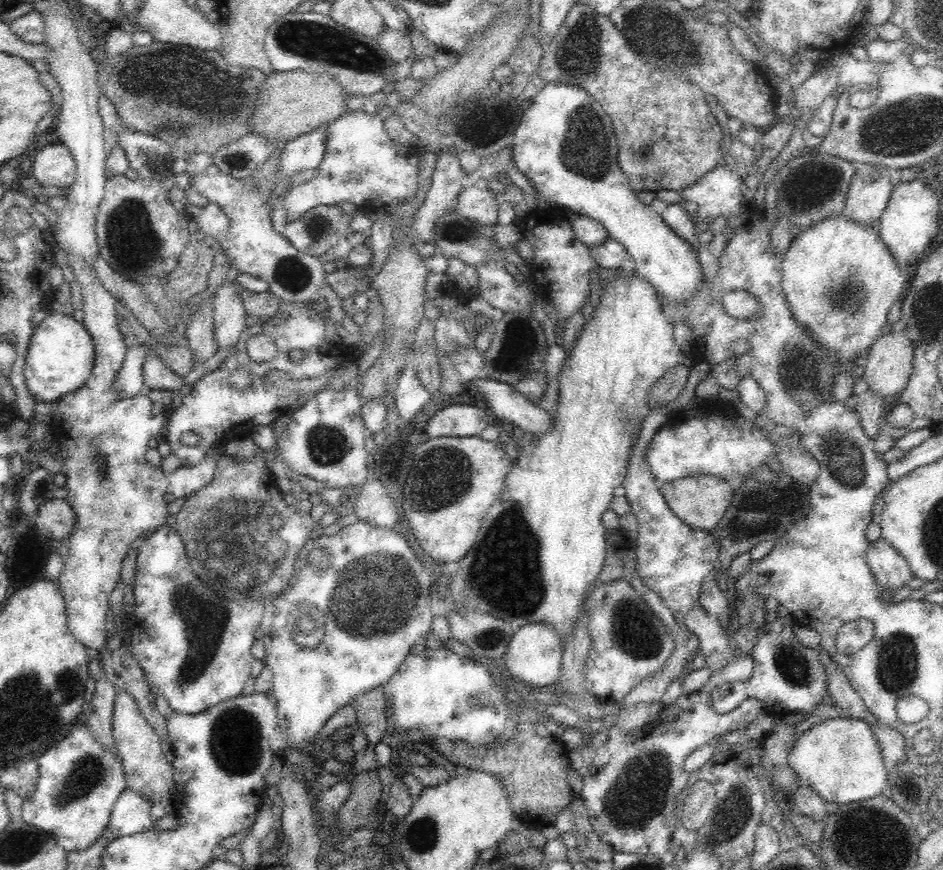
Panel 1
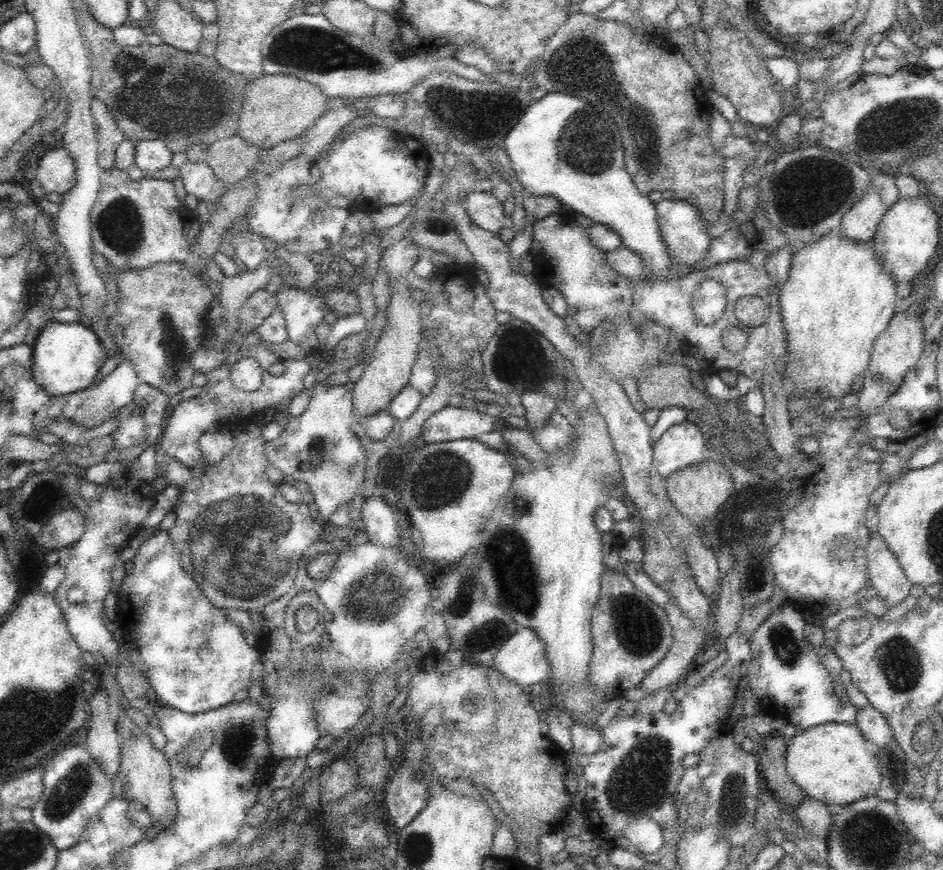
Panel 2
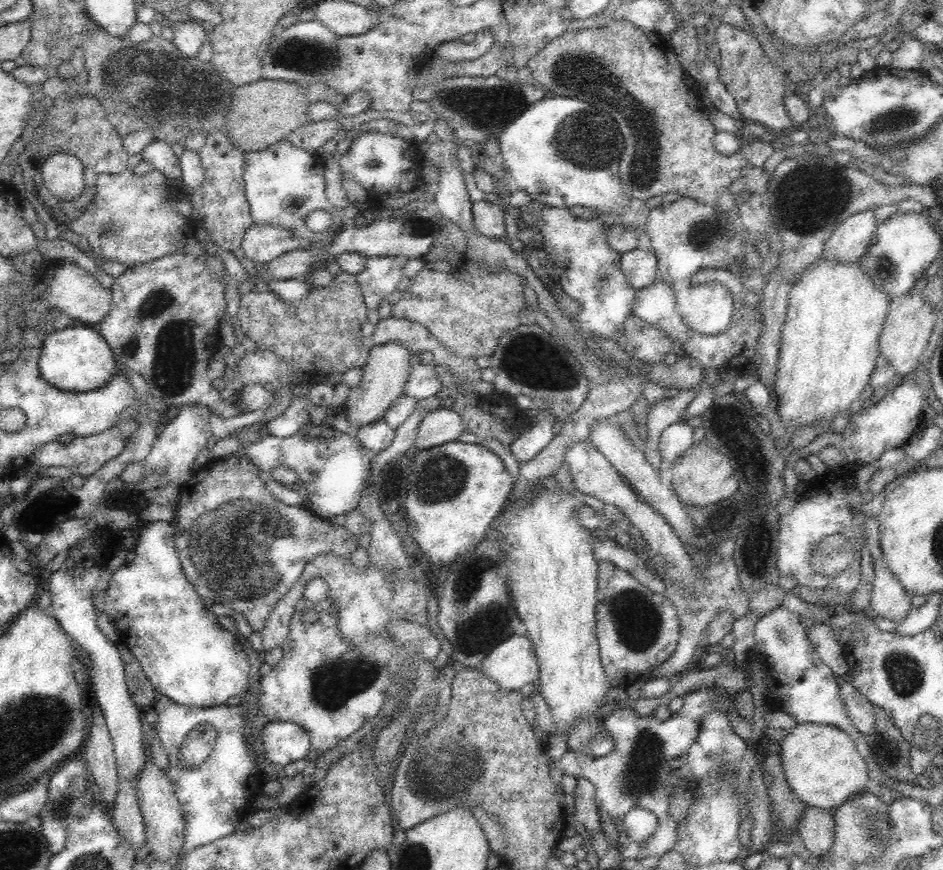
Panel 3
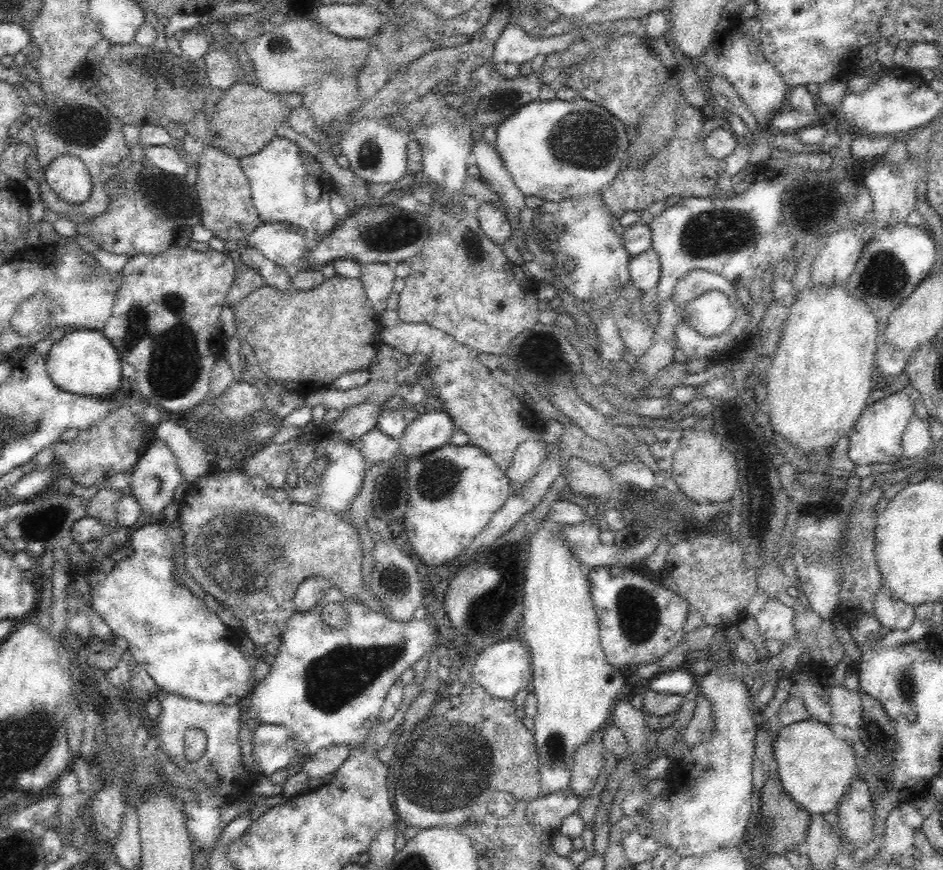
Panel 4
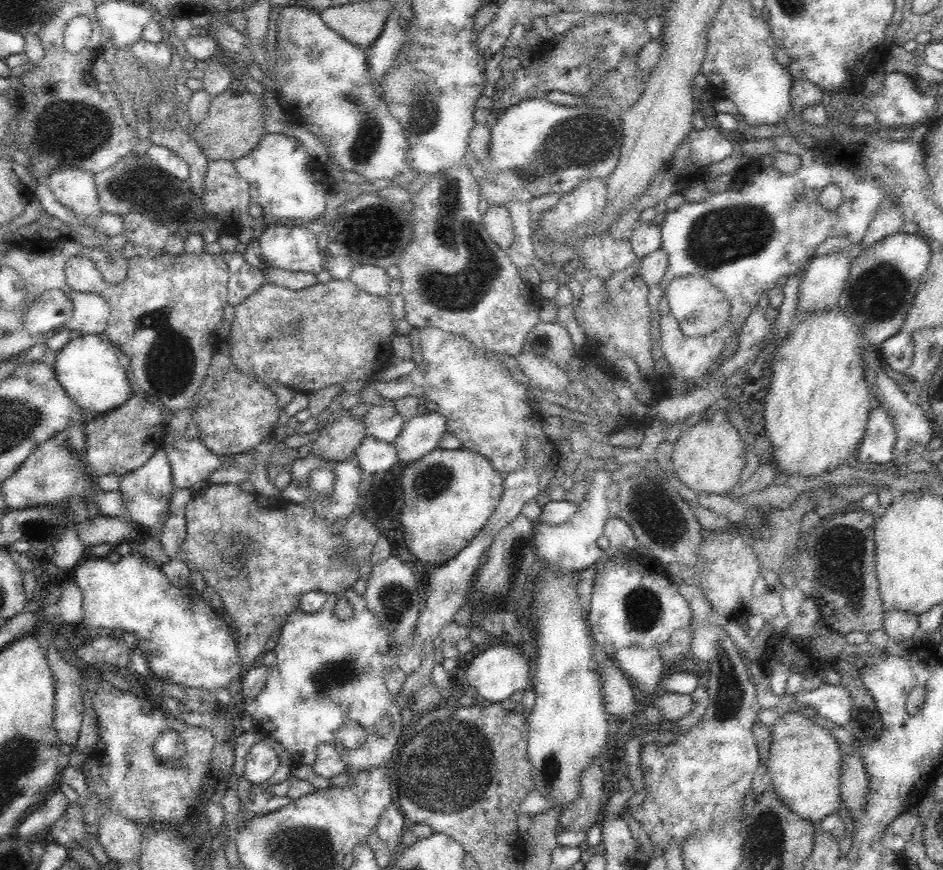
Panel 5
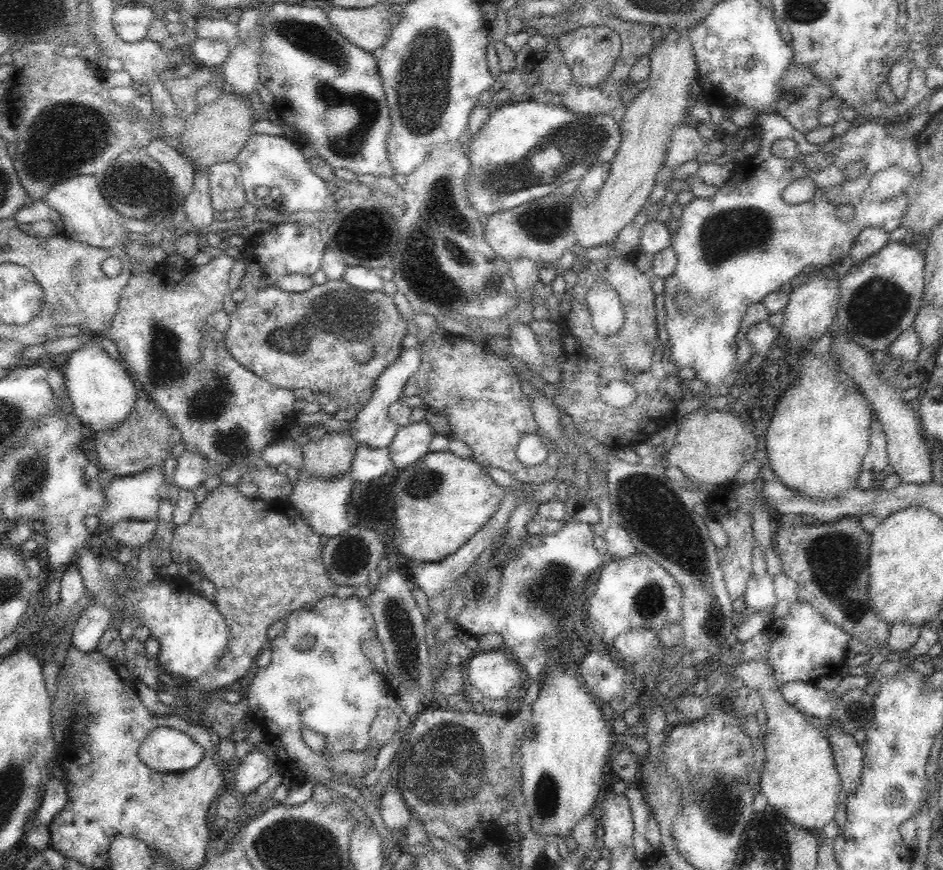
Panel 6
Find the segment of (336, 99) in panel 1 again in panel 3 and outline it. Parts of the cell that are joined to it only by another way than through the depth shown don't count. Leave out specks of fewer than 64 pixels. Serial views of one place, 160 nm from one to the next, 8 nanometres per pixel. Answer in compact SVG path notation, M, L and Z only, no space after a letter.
M260 79L236 88L233 104L225 120L231 141L245 153L266 150L272 143L288 138L299 126L307 123L309 88L298 82Z

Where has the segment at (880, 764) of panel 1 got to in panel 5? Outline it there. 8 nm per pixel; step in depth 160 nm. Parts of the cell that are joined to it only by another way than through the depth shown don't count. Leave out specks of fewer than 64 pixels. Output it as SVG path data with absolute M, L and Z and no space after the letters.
M801 712L784 714L770 730L767 785L800 818L818 825L822 818L837 812L840 807L839 786L844 756L841 744L832 736L828 725L820 726L815 718L804 718Z

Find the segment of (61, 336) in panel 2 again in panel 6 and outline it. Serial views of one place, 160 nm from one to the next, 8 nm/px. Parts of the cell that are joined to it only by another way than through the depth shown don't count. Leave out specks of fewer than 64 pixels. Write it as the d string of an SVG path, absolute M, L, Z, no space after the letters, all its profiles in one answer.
M93 336L91 341L72 352L63 371L64 393L73 404L72 414L81 421L88 435L120 426L136 404L136 388L132 378L121 360L110 358L100 347L99 339L100 336Z

